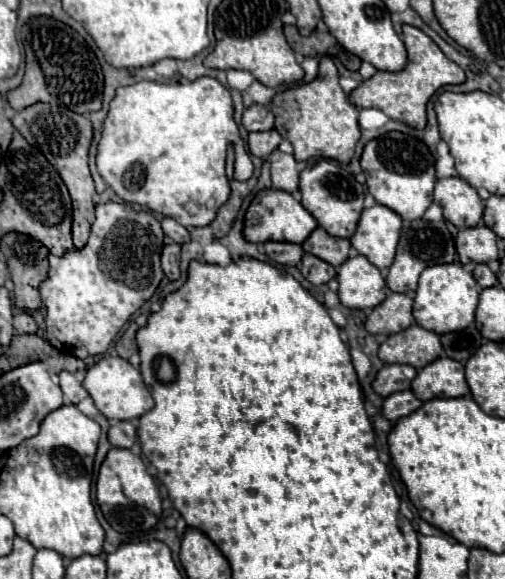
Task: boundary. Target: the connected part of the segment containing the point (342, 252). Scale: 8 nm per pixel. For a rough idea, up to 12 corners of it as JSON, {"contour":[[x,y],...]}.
{"contour":[[317,229],[305,239],[305,253],[333,267],[347,261],[349,239]]}

